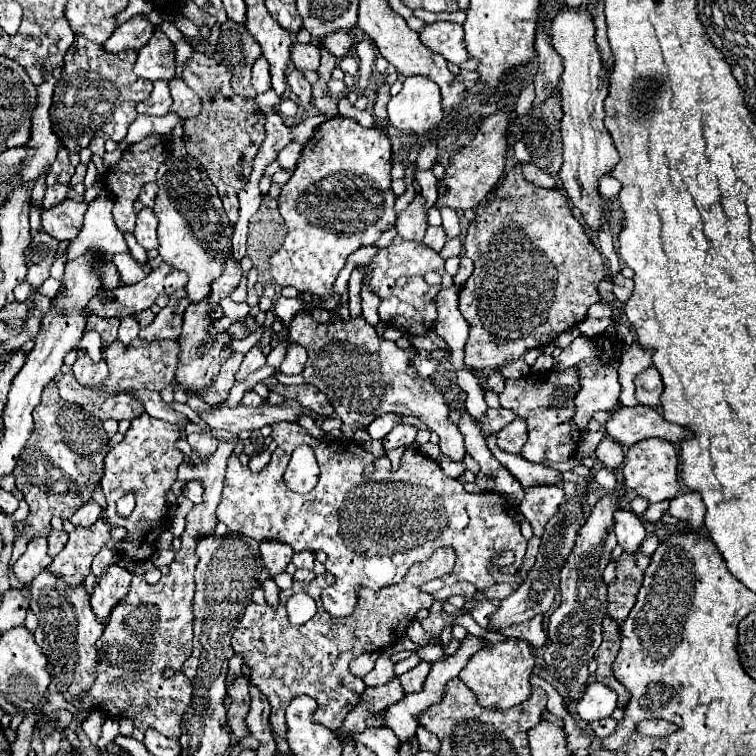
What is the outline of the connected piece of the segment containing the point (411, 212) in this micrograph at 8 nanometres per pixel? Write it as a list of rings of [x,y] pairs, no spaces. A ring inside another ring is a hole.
[[[415,193],[415,199],[409,203],[409,207],[397,215],[395,231],[401,239],[423,241],[427,227],[429,223],[427,223],[427,213],[425,213],[425,197],[417,197]]]

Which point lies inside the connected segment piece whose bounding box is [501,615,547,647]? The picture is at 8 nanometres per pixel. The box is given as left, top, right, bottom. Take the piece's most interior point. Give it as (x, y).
(532, 631)

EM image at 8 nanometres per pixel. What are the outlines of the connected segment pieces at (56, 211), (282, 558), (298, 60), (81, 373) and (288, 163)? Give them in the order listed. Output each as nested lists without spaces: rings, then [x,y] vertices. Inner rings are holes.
[[[65,199],[59,205],[41,213],[41,227],[59,241],[73,241],[83,227],[85,211],[87,203],[75,203],[71,199]]]
[[[263,541],[261,543],[261,557],[265,567],[269,569],[269,575],[277,575],[281,571],[285,571],[287,563],[293,557],[293,549],[291,545],[285,545],[283,541]]]
[[[295,43],[291,49],[291,61],[297,69],[317,71],[319,69],[319,47],[313,43]]]
[[[77,349],[77,361],[73,365],[73,375],[85,387],[89,387],[89,385],[101,387],[109,377],[109,367],[107,367],[105,359],[101,359],[99,363],[93,363],[91,357],[87,355],[87,351]]]
[[[293,141],[293,143],[289,143],[283,151],[279,151],[279,155],[277,155],[279,167],[285,169],[285,171],[289,171],[289,173],[293,173],[295,163],[297,163],[297,159],[299,159],[299,155],[301,155],[301,149],[303,149],[303,147],[301,147],[297,141]]]

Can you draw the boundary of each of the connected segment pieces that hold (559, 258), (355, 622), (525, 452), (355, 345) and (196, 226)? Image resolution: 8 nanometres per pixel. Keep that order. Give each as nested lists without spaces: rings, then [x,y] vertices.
[[[513,165],[505,177],[503,177],[503,185],[499,183],[499,187],[495,187],[487,197],[485,201],[475,209],[475,219],[471,221],[469,229],[467,229],[467,237],[465,237],[465,255],[475,263],[475,269],[473,269],[473,275],[469,277],[467,285],[459,291],[459,311],[463,313],[463,317],[467,319],[469,323],[469,339],[465,343],[465,365],[467,367],[473,367],[473,369],[483,369],[483,367],[501,367],[513,359],[519,359],[525,355],[525,351],[533,349],[533,347],[545,347],[549,343],[553,343],[557,339],[559,333],[563,331],[569,331],[573,327],[577,327],[585,315],[587,315],[587,309],[599,301],[599,295],[597,295],[597,285],[601,279],[607,277],[607,269],[605,269],[605,261],[601,257],[601,253],[597,251],[597,247],[589,241],[583,225],[573,217],[571,209],[569,209],[569,201],[567,201],[567,195],[559,189],[543,189],[543,187],[537,187],[533,183],[529,183],[525,177],[523,177],[523,169],[517,165]]]
[[[323,573],[311,583],[297,587],[297,591],[303,591],[317,601],[317,613],[305,625],[295,627],[287,619],[285,601],[295,593],[295,587],[291,587],[281,591],[277,607],[251,603],[231,637],[231,647],[241,653],[243,663],[251,667],[251,683],[257,685],[271,703],[271,729],[279,737],[285,737],[285,707],[295,695],[301,693],[313,697],[319,703],[315,721],[329,727],[331,731],[337,731],[365,691],[363,679],[349,671],[351,659],[389,649],[405,635],[417,611],[433,605],[433,597],[421,591],[423,583],[417,585],[406,574],[403,581],[387,585],[379,591],[359,591],[359,605],[355,607],[355,613],[351,613],[351,617],[335,619],[329,617],[321,605],[321,589],[325,589],[331,579],[331,573]]]
[[[577,365],[567,367],[563,371],[547,371],[539,377],[535,373],[525,375],[521,379],[507,379],[505,389],[499,393],[499,403],[501,407],[513,409],[519,417],[527,421],[529,429],[529,441],[521,449],[521,455],[527,461],[533,463],[543,463],[543,461],[565,461],[569,459],[580,441],[580,431],[573,422],[574,404],[573,399],[577,395],[581,379],[581,371]]]
[[[301,309],[289,323],[289,347],[297,343],[307,349],[307,361],[303,373],[287,375],[280,372],[277,379],[284,385],[311,383],[327,395],[335,413],[341,417],[343,439],[351,439],[355,427],[367,427],[373,419],[383,413],[401,413],[421,419],[441,439],[439,447],[451,461],[463,461],[465,447],[463,435],[455,425],[447,421],[449,405],[445,393],[433,383],[431,377],[421,377],[413,365],[419,349],[401,349],[395,341],[379,339],[373,325],[363,315],[351,317],[349,321],[335,319],[327,323],[315,321],[311,311]]]
[[[171,157],[157,171],[159,193],[155,197],[155,215],[159,219],[157,239],[159,255],[175,269],[189,273],[185,287],[189,301],[207,297],[209,285],[223,271],[223,261],[231,251],[231,223],[223,217],[223,205],[207,171],[193,157]]]

